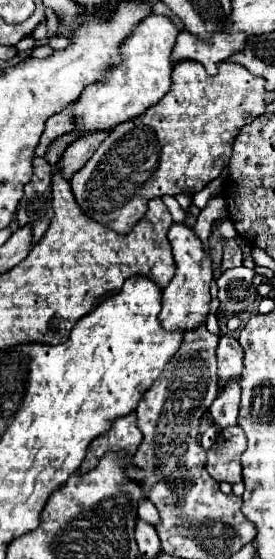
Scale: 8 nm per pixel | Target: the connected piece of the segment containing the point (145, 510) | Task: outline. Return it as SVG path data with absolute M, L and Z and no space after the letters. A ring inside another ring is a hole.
M143 499L139 501L137 505L137 514L139 519L151 523L151 525L157 525L159 523L159 515L157 515L157 509L151 503L149 499Z

